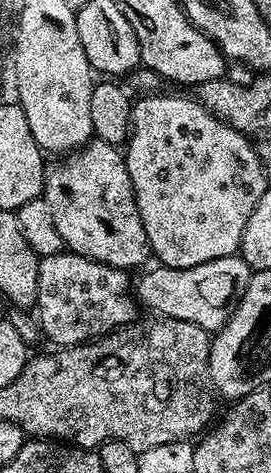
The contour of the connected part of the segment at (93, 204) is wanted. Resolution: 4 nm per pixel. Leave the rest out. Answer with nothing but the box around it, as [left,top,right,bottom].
[42,139,150,271]

